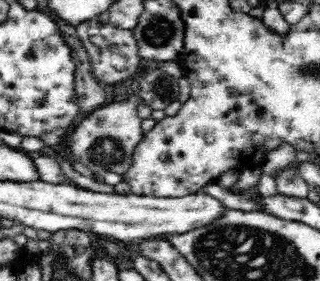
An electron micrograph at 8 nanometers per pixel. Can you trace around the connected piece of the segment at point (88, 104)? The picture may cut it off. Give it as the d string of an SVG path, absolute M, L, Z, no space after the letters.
M52 16L59 28L60 35L66 41L68 47L72 51L72 61L75 66L74 81L78 106L80 107L80 119L85 119L92 112L100 107L111 103L114 95L110 93L104 86L95 82L92 77L90 59L86 48L82 48L80 39L76 35L76 27L66 23L64 20Z

